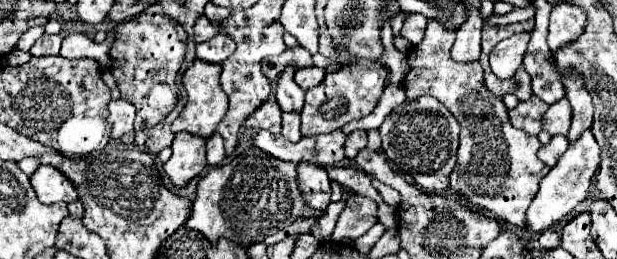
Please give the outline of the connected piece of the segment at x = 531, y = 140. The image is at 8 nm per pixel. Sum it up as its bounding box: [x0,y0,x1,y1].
[402,19,550,229]

